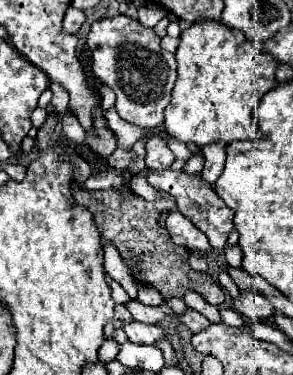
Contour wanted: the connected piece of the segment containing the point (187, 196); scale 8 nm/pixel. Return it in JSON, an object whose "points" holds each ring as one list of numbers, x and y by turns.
{"points":[[144,169,142,175,148,179,150,185,154,185,156,189,160,191,166,191,170,193,174,199,176,199,176,205,178,209,202,231,206,233,206,237,210,239,210,245,214,249,222,249,226,245,226,239,230,235,230,231,234,229,232,225,232,209,226,207,226,203,220,201,220,197,216,195,214,189,210,189,208,185,204,185,204,181,200,179,200,175,188,175,184,171,172,171,172,169,166,169,166,171,152,171,152,169]]}

